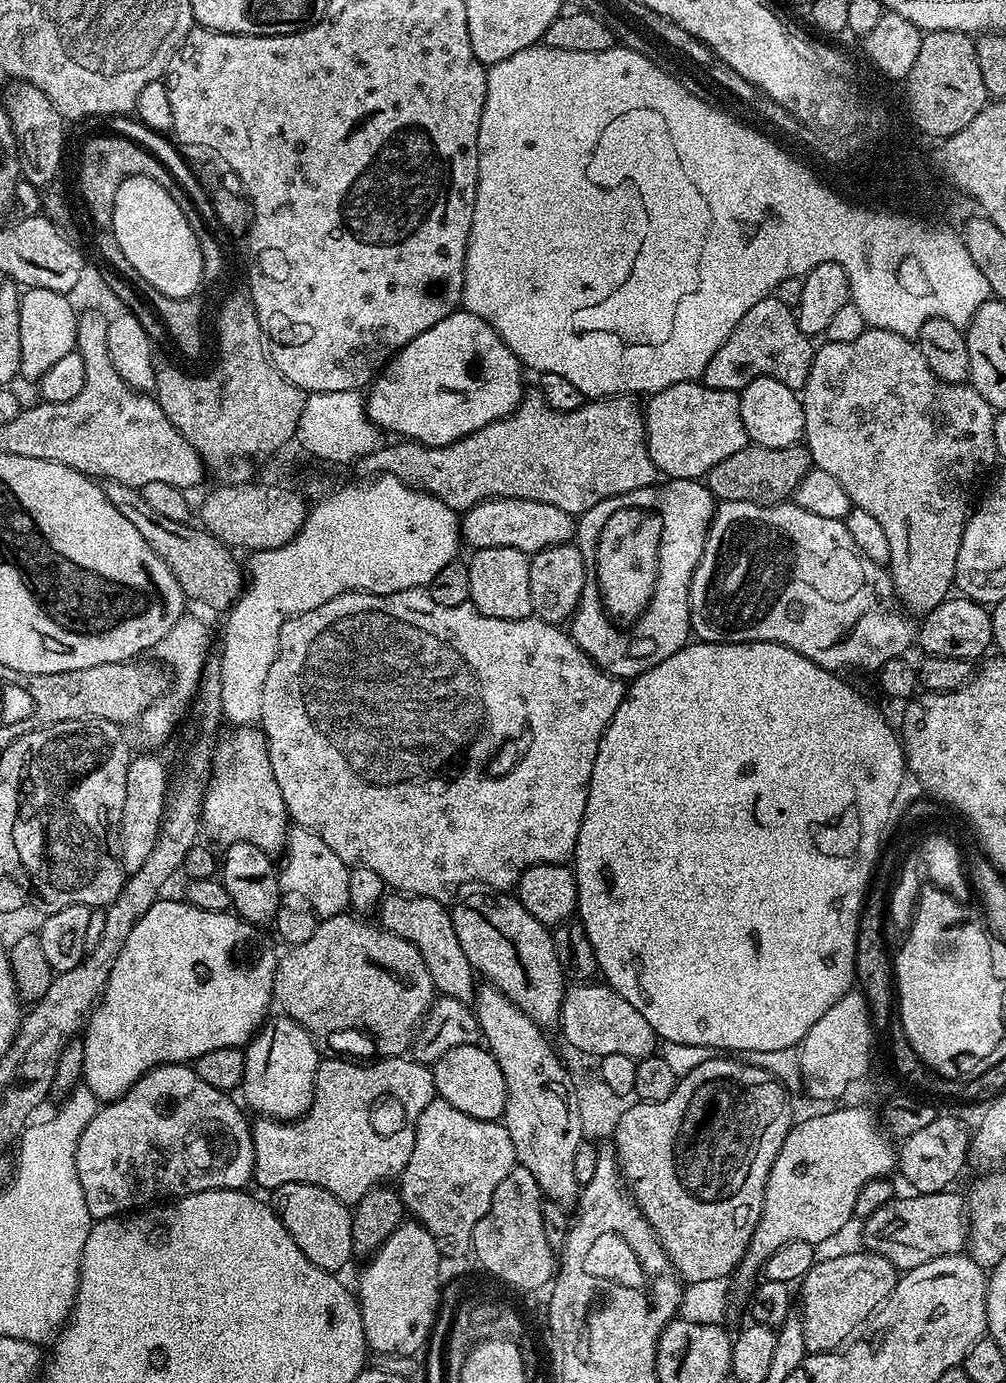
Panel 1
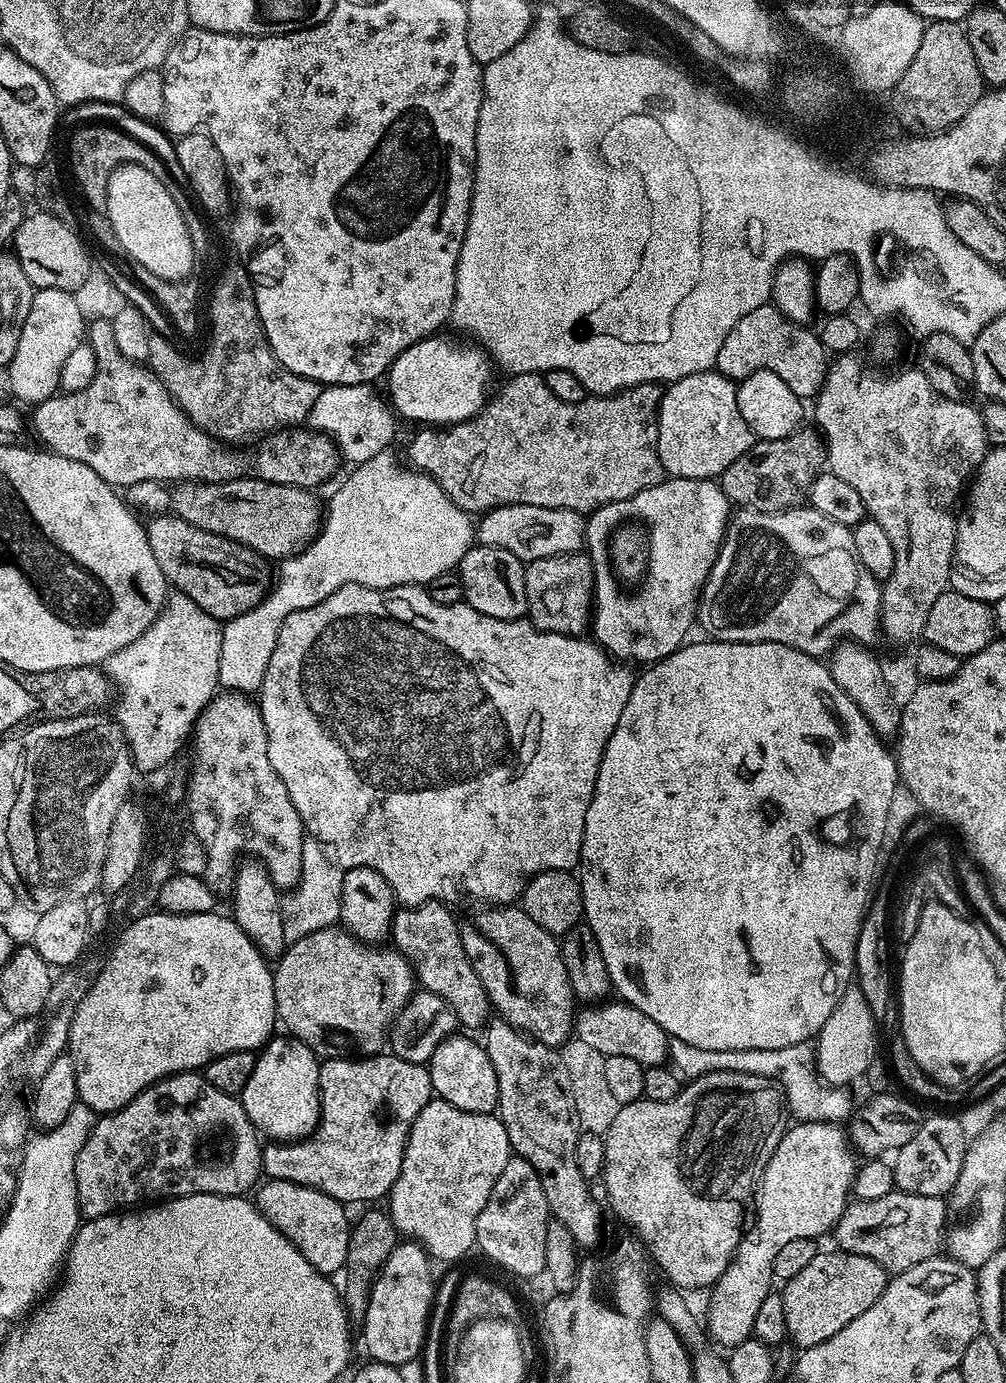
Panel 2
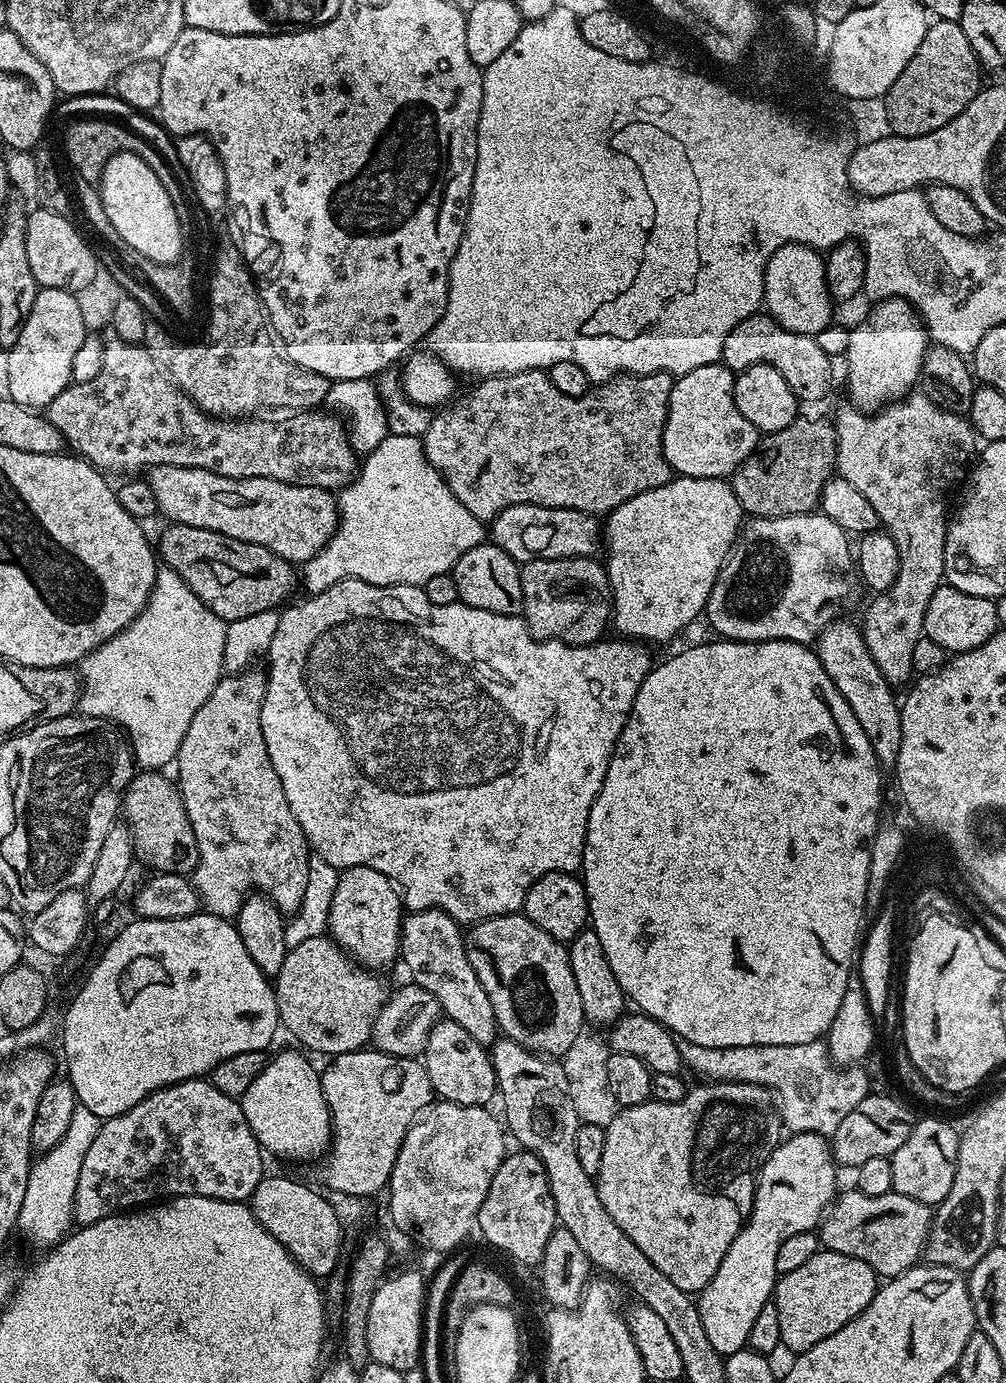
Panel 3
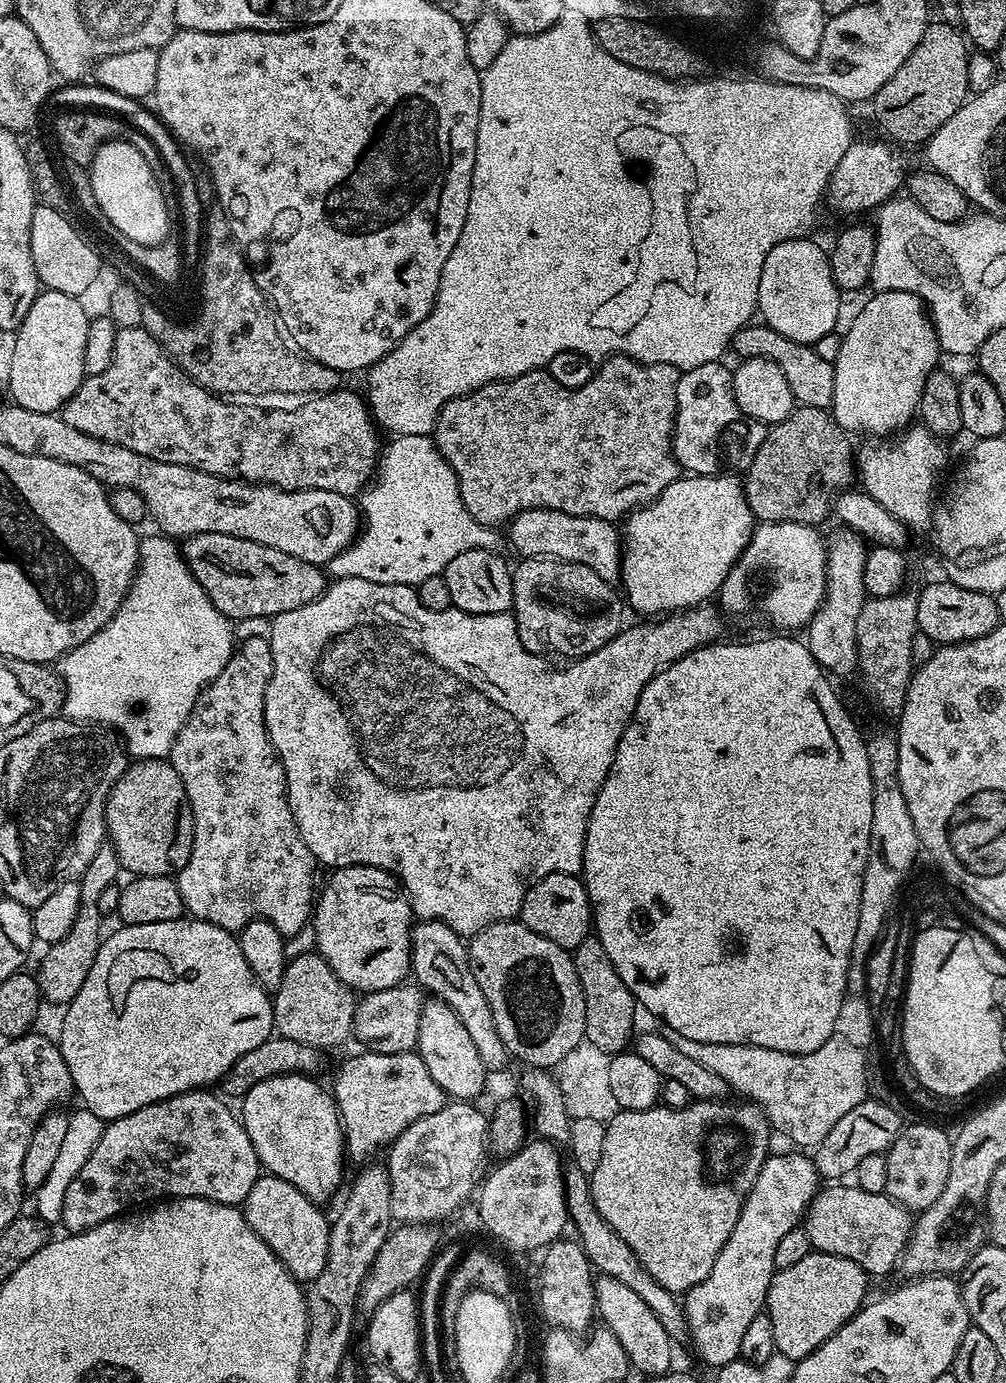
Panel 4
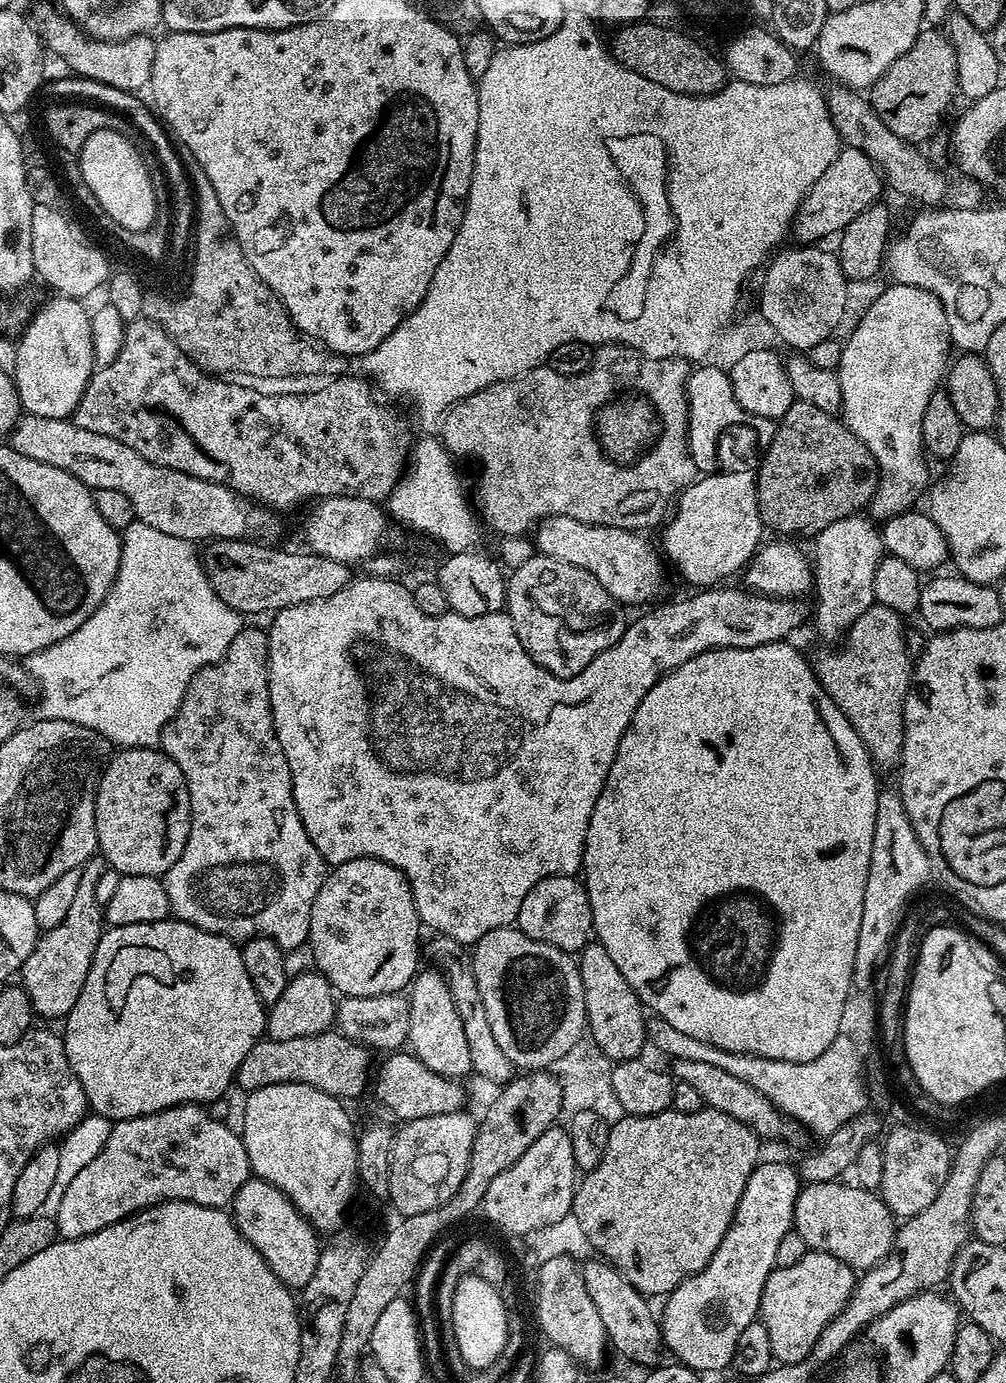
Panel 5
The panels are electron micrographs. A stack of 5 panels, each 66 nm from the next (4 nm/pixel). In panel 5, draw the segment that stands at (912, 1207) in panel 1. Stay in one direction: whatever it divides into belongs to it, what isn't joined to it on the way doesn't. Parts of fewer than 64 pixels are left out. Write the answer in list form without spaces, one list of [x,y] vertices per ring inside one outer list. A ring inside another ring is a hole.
[[[831,1180],[817,1184],[804,1184],[794,1202],[792,1227],[798,1234],[802,1234],[809,1250],[822,1254],[834,1254],[834,1258],[842,1258],[842,1262],[846,1262],[853,1270],[867,1270],[882,1262],[891,1250],[896,1237],[898,1220],[876,1192],[857,1188],[852,1182],[844,1183],[840,1180]]]

